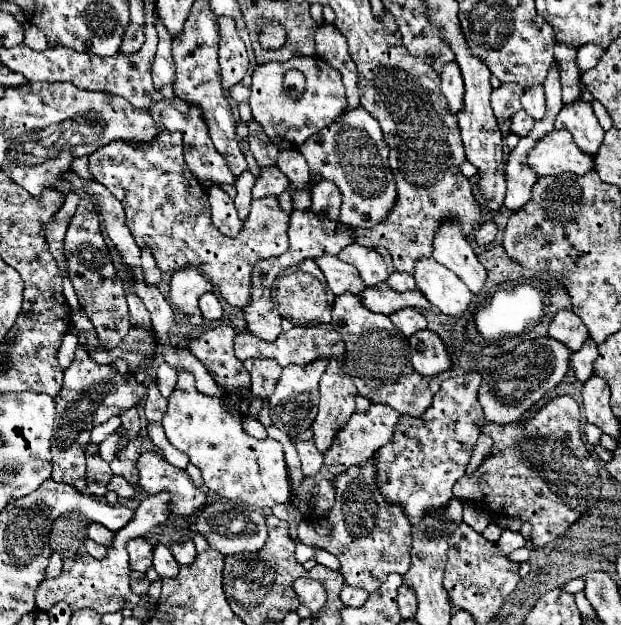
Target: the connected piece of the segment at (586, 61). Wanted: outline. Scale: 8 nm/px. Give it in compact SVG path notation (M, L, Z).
M585 44L585 46L581 46L577 50L577 66L579 66L579 70L585 72L585 70L595 68L603 54L605 54L605 48L601 48L599 44Z

